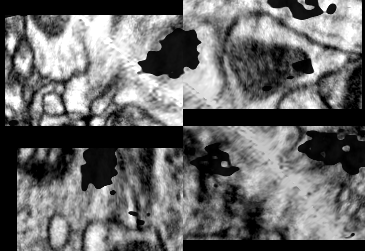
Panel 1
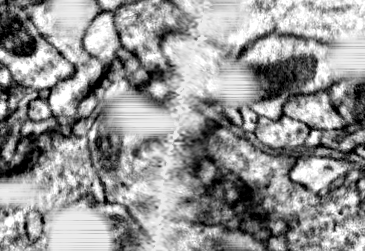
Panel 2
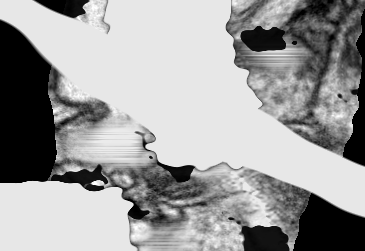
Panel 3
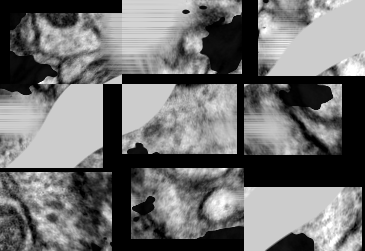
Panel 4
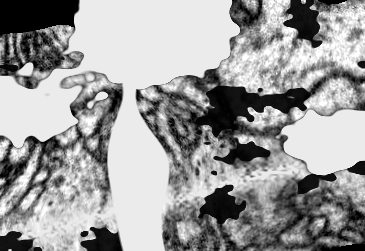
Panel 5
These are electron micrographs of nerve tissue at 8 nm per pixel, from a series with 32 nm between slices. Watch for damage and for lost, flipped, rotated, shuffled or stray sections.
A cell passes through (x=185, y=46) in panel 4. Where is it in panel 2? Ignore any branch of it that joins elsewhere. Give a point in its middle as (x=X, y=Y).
(x=315, y=111)

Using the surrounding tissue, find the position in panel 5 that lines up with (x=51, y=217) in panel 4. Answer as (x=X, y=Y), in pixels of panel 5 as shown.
(x=244, y=219)

